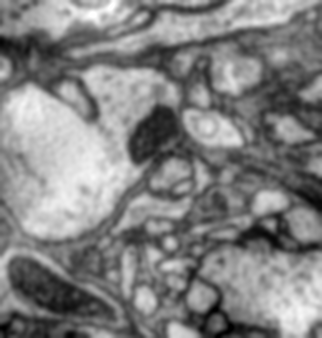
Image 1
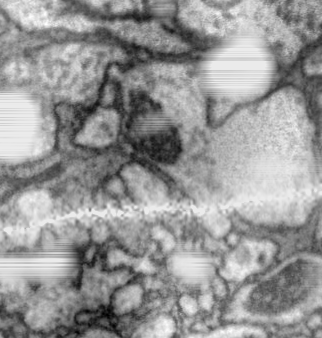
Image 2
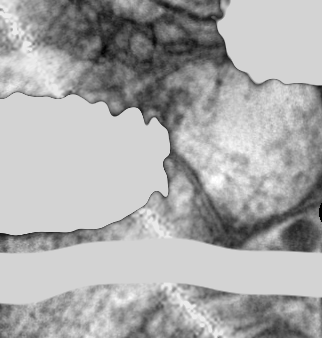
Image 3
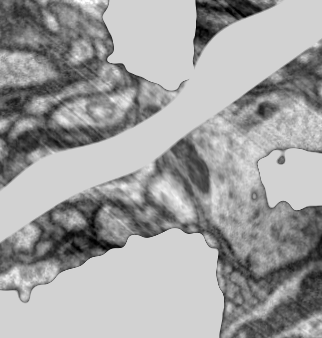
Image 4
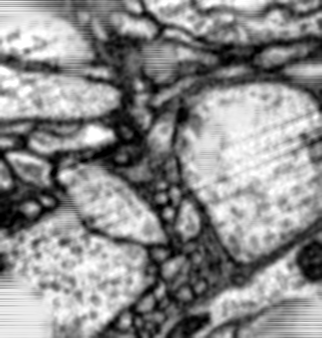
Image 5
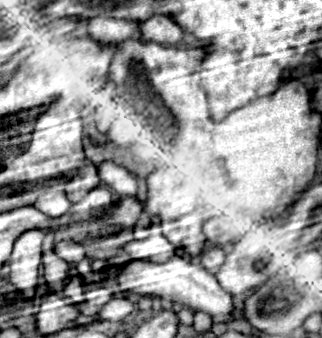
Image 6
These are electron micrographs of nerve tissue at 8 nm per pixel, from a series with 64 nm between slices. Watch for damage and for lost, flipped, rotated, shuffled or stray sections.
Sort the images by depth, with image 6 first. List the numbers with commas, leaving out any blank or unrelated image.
6, 2, 1, 4, 3, 5

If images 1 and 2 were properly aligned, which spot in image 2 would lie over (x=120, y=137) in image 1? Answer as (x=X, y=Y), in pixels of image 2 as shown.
(x=189, y=138)

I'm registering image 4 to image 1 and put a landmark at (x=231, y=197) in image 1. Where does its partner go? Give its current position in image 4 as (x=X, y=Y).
(x=100, y=212)

